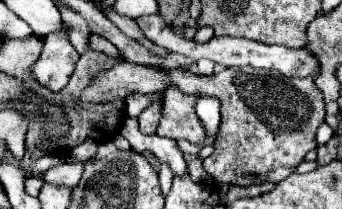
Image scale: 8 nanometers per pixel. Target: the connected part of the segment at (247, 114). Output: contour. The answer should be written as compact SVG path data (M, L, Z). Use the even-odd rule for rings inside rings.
M123 62L95 78L95 84L83 92L83 100L103 102L133 92L151 94L167 88L179 88L191 96L211 96L221 102L221 130L215 152L203 160L205 172L217 182L249 186L261 182L281 182L303 156L317 146L315 132L325 122L325 100L311 78L289 78L263 68L225 68L211 76L197 76L189 70L167 70L157 66L139 66Z

